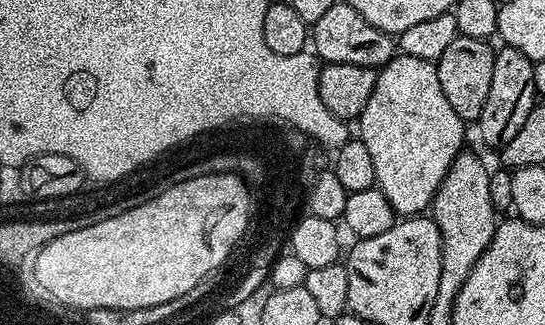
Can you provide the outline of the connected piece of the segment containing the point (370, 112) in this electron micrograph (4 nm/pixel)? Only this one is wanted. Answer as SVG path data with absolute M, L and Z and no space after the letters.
M401 52L395 53L392 61L378 70L376 88L372 88L372 96L368 96L368 104L364 104L364 112L358 115L356 125L358 125L359 131L357 130L357 133L362 139L364 148L368 148L368 153L372 155L372 165L376 167L376 185L378 189L384 192L384 196L388 196L388 204L392 204L394 213L398 216L421 215L423 211L425 211L422 209L424 209L425 206L427 209L427 207L433 203L434 193L440 188L440 184L444 180L444 176L448 172L452 160L463 149L462 137L465 136L467 130L462 118L456 116L452 104L448 104L448 99L444 97L444 88L440 88L440 76L438 75L437 65L428 60L420 60L420 56L408 56Z

